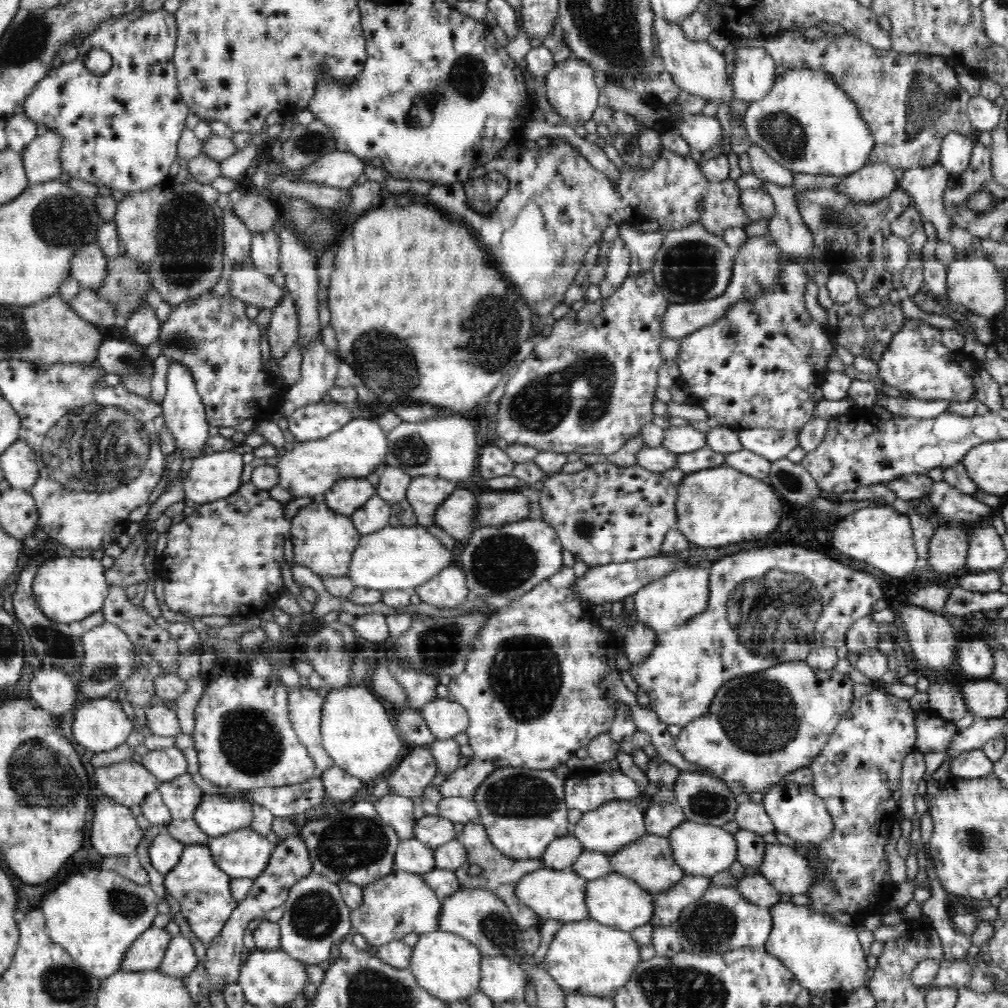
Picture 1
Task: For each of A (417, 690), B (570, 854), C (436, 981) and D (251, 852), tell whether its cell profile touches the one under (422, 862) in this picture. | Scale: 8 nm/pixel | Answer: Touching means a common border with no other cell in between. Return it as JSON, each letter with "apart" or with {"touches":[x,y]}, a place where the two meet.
{"A":"apart","B":"apart","C":"apart","D":"apart"}

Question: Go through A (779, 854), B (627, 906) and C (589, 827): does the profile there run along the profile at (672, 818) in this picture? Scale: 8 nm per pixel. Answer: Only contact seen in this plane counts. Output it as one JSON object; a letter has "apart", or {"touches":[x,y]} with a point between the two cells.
{"A":"apart","B":"apart","C":{"touches":[644,823]}}

